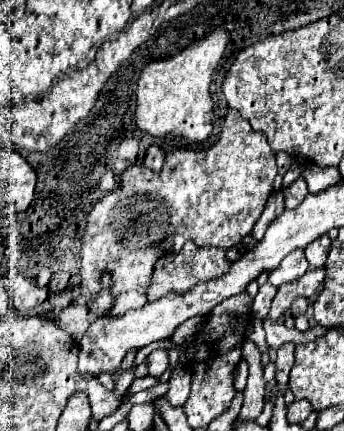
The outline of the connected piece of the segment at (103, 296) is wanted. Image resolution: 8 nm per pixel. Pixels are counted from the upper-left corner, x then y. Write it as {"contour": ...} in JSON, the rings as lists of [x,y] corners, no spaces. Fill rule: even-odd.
{"contour":[[[103,274],[103,278],[101,278],[101,286],[103,286],[103,290],[101,290],[101,292],[99,292],[99,296],[95,298],[95,302],[91,302],[91,304],[89,304],[89,310],[91,310],[91,312],[95,312],[95,314],[99,314],[99,316],[105,316],[105,312],[111,308],[109,284],[111,284],[109,276],[107,276],[107,274]]]}

